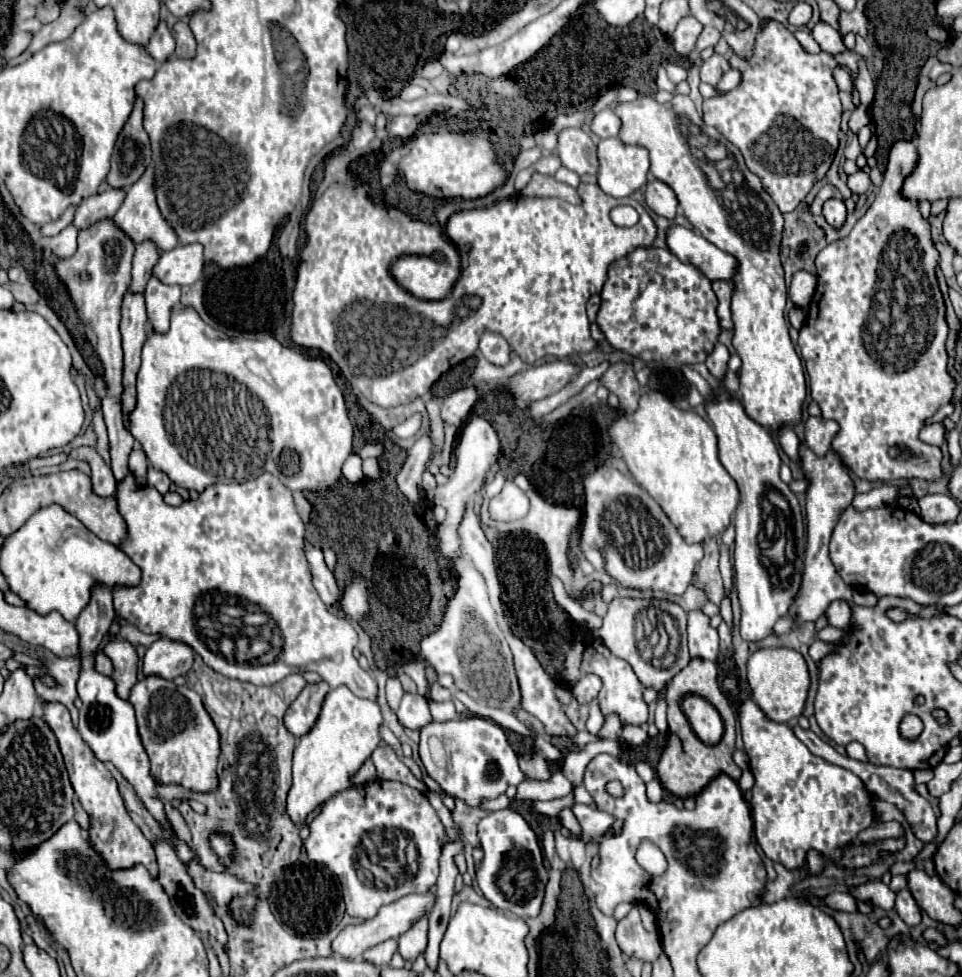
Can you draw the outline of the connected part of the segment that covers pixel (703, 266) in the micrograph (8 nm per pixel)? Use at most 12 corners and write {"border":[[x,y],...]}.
{"border":[[671,225],[665,243],[711,281],[731,281],[737,261],[693,229]]}

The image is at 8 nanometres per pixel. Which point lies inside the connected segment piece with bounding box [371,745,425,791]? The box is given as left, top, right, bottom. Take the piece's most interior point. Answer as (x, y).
(388, 765)

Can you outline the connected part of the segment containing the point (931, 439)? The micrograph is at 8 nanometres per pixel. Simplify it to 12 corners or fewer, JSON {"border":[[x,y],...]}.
{"border":[[941,423],[921,429],[921,441],[941,445],[945,427]]}

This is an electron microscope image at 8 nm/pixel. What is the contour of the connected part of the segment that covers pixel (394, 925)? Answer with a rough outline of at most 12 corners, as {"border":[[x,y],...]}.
{"border":[[435,893],[383,905],[373,919],[343,927],[333,955],[355,961],[399,939],[431,911]]}

